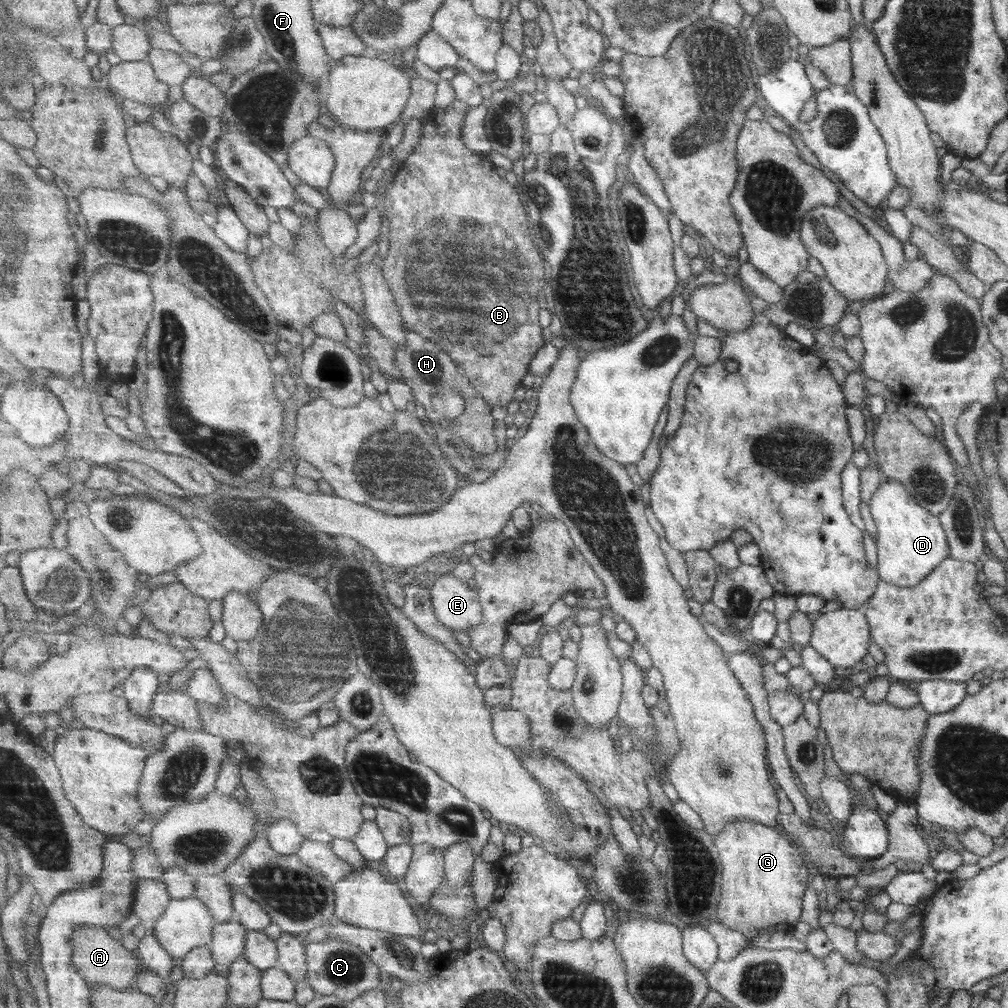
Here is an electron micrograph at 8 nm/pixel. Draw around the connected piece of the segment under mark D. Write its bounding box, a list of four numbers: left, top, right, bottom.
[868,478,949,587]

